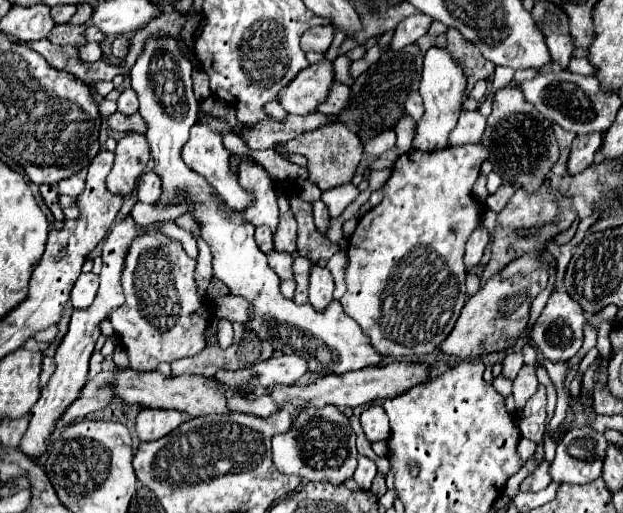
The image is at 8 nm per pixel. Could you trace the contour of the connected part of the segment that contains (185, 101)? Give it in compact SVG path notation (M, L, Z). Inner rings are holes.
M169 35L149 37L131 69L131 87L139 99L139 113L147 123L145 137L151 145L153 171L163 181L163 193L155 205L193 205L191 213L195 215L201 227L201 237L209 243L213 255L213 277L223 281L233 295L245 297L255 305L255 313L247 323L247 329L255 331L263 339L269 339L275 349L305 357L309 361L309 371L317 375L333 375L319 371L335 371L339 375L381 363L383 357L373 349L361 327L343 313L339 301L333 301L327 311L317 313L309 303L297 305L293 299L285 299L281 295L281 279L269 267L267 255L259 251L253 239L255 227L243 219L243 211L225 213L225 201L221 195L217 195L217 191L201 175L183 163L181 149L183 143L187 143L189 129L197 123L199 109L199 101L191 89L191 71L191 61L179 55L179 43L175 43L175 37Z

